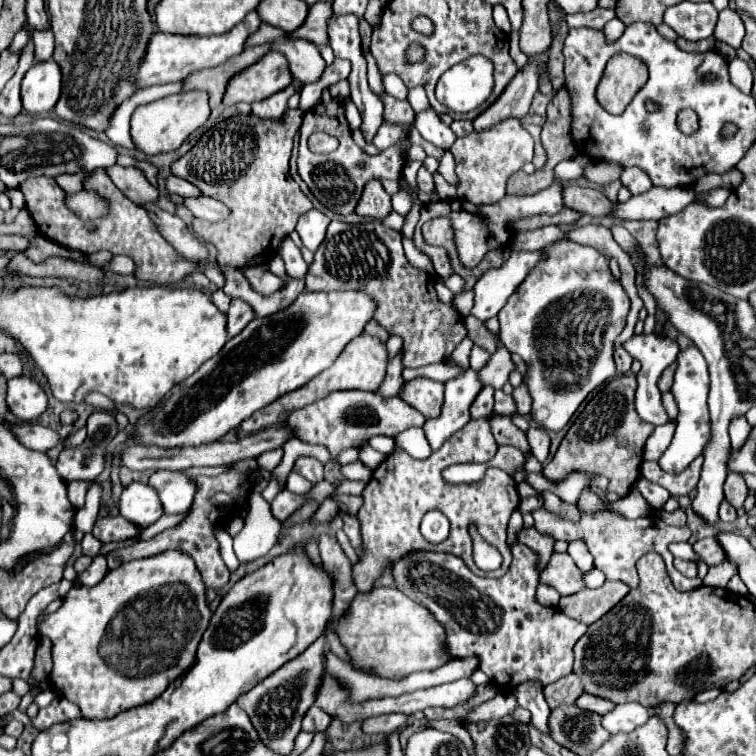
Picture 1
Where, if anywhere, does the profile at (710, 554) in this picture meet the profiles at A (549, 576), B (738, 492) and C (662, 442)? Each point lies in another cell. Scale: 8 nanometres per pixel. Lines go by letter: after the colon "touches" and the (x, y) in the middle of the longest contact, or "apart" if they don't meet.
A: apart
B: apart
C: apart

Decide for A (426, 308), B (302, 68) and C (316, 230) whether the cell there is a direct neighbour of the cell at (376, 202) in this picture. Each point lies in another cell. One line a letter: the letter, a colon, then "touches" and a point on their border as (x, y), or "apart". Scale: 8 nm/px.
A: touches (372, 218)
B: apart
C: apart

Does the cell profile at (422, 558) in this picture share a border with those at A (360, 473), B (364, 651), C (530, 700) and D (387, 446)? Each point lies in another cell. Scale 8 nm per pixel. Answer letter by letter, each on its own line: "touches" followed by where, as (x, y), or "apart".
A: apart
B: touches (433, 617)
C: touches (529, 680)
D: apart

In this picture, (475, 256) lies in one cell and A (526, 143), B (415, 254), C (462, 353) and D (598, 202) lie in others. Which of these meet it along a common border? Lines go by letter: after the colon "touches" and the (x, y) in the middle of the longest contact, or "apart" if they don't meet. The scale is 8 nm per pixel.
A: touches (469, 202)
B: touches (417, 246)
C: apart
D: touches (562, 195)

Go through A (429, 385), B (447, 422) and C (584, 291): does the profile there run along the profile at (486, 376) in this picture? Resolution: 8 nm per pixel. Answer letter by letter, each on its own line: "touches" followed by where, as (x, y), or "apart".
A: apart
B: touches (479, 378)
C: touches (505, 346)

